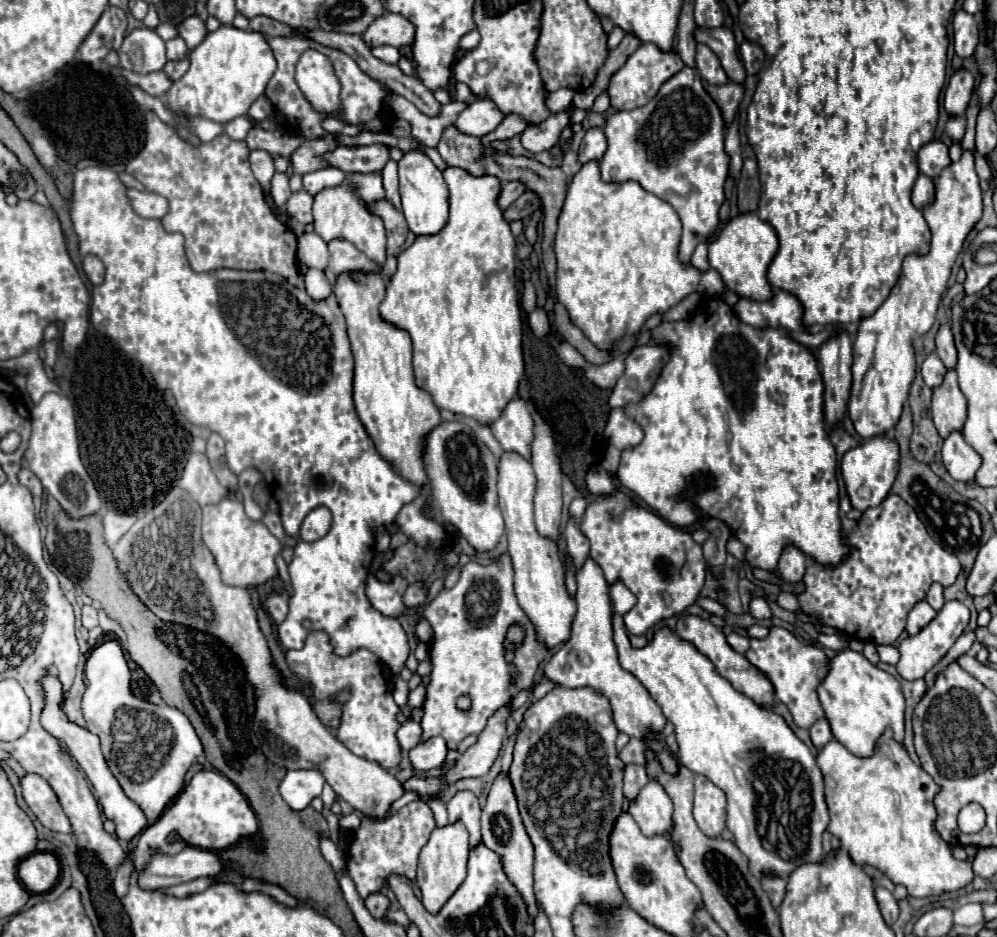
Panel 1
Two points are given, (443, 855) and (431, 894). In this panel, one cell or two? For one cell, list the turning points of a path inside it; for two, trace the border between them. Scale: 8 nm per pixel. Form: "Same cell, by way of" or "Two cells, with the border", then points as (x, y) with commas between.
Same cell, by way of (433, 892)

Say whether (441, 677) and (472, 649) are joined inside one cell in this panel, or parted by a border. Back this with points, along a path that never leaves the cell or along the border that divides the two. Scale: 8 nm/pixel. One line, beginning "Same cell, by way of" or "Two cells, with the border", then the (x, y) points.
Same cell, by way of (460, 669)

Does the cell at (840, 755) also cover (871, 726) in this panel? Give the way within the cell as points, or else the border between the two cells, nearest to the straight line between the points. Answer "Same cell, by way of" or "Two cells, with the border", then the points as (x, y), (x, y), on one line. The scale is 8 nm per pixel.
Two cells, with the border (833, 737), (846, 746), (852, 754), (861, 757), (868, 757), (874, 753), (875, 743), (886, 728), (890, 727), (893, 730), (896, 740)

